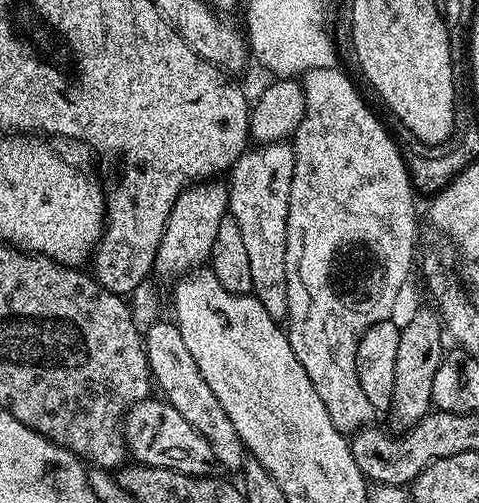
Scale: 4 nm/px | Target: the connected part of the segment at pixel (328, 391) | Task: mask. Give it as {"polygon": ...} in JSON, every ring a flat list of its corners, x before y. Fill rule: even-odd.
{"polygon":[[329,66,308,70,301,75,302,91,306,97,304,120,292,135,294,148,294,171,292,172,292,196,288,204,288,232,286,233,286,318,288,337,292,344,292,352,296,352,296,360,304,364,304,372,308,372,308,380,312,380,312,388,324,400,324,408,328,408,328,416,332,424,347,436,369,427,376,417,372,404,368,404,368,396,364,396,364,388,360,388,358,369,356,368,356,348,362,334,377,322,387,321,398,302,398,293,406,282,406,273,410,270,410,261,414,258,414,237,418,234,418,214,414,211,416,191,410,183,410,174,406,170,407,159,398,151,394,138,382,127,382,122,370,111,368,103,362,99,360,91,354,87,351,75,345,69]]}

